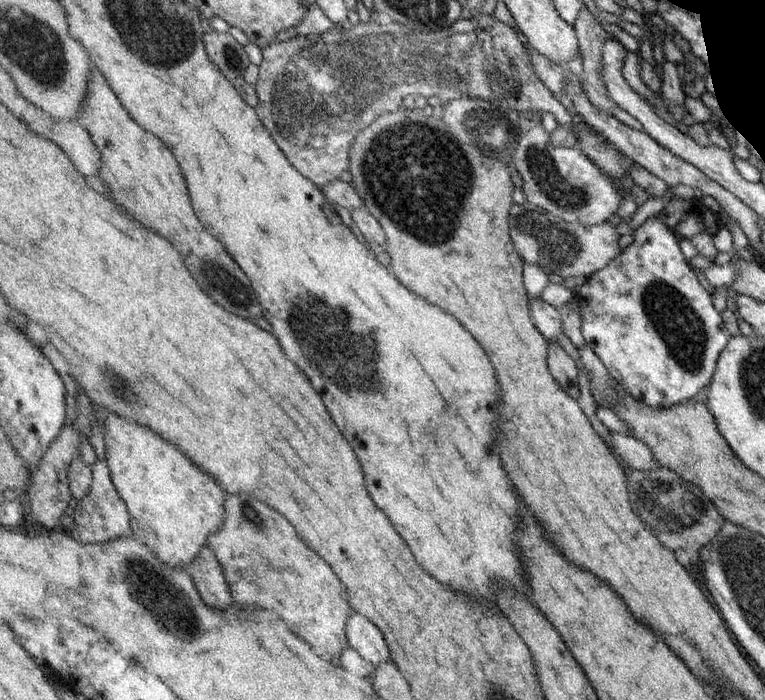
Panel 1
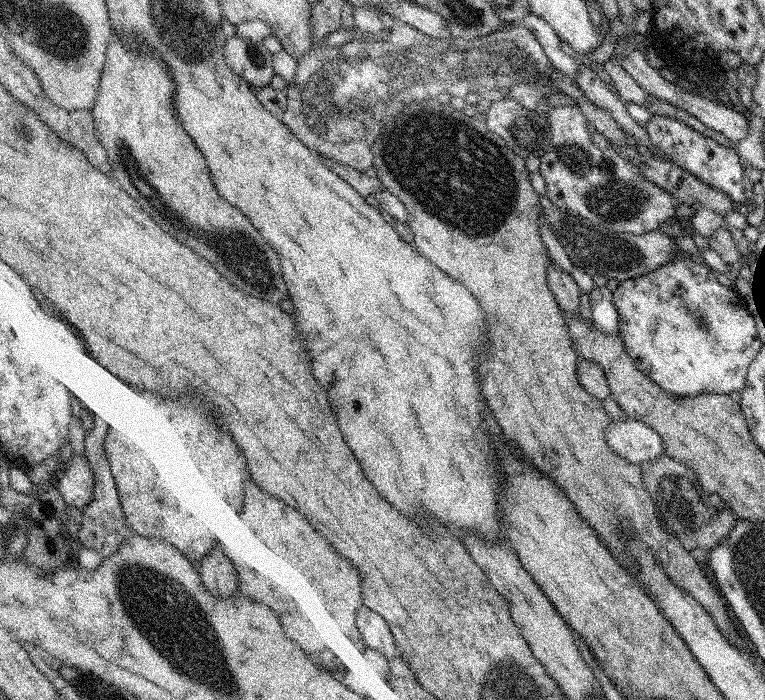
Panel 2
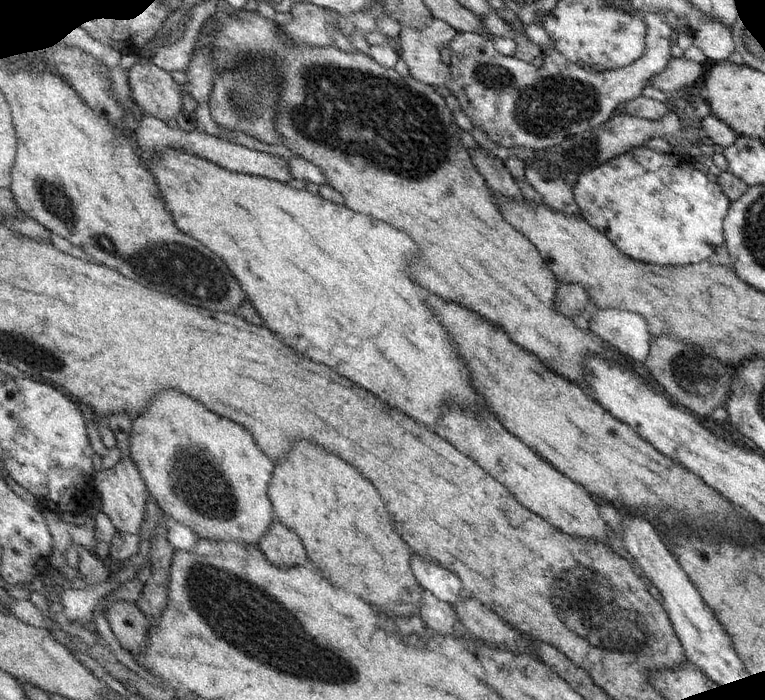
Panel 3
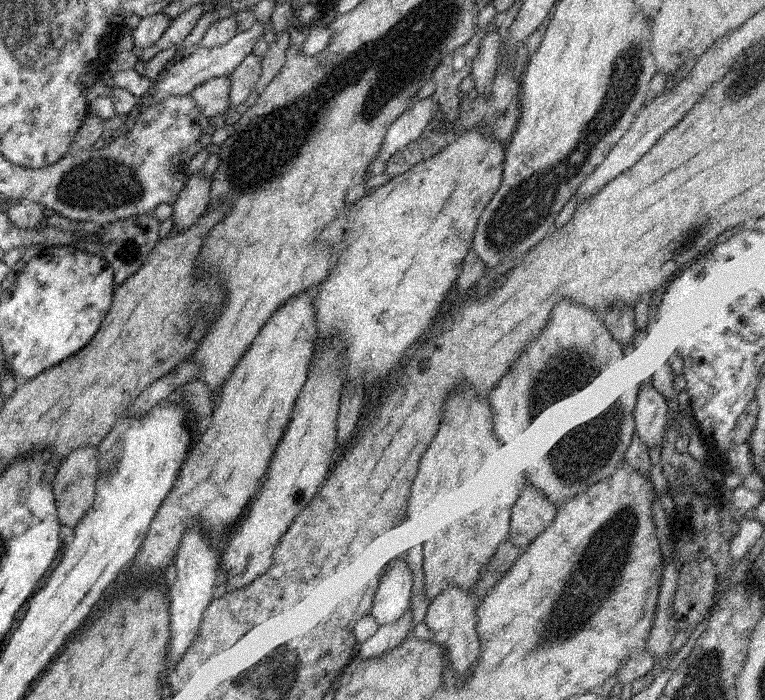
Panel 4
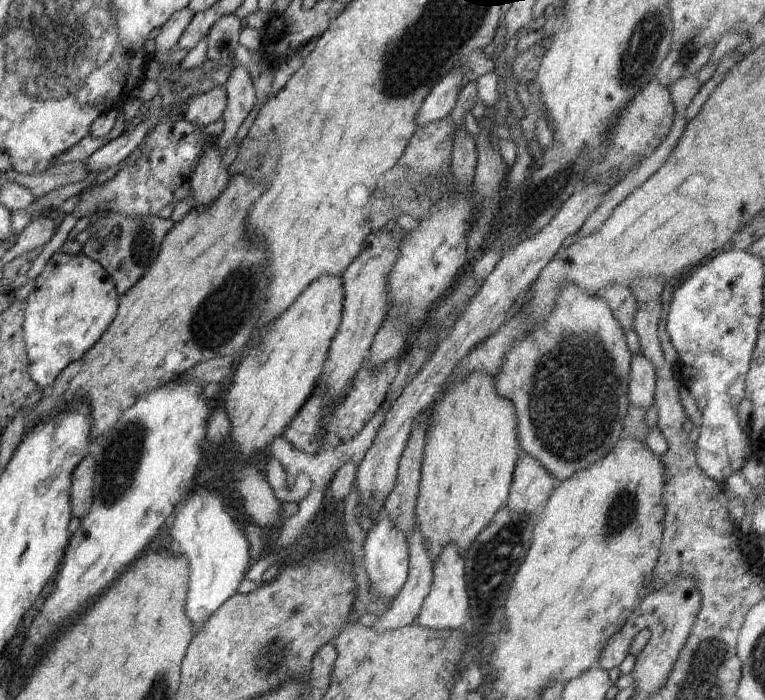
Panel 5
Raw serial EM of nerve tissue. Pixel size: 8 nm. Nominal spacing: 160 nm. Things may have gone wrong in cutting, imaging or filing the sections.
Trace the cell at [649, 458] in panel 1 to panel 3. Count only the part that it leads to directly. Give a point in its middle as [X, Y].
[628, 334]

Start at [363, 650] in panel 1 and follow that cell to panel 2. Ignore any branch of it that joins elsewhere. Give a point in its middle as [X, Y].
[373, 631]

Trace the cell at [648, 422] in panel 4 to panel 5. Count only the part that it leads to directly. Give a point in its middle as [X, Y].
[643, 376]

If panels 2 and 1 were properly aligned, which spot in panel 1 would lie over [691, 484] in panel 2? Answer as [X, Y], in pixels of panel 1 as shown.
[661, 480]

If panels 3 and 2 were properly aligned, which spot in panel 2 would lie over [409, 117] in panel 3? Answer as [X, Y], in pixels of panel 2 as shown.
[488, 166]

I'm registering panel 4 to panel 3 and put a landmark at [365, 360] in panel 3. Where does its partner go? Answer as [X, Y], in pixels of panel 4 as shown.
[373, 366]

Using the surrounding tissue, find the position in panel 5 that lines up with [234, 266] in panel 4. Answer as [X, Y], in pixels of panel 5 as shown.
[243, 278]

